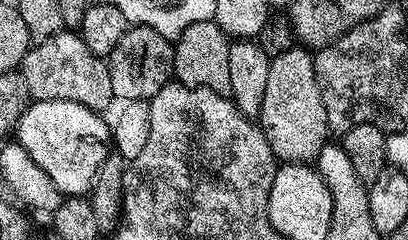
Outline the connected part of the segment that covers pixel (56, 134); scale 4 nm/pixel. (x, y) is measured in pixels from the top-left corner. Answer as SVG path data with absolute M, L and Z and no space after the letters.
M34 100L18 120L16 140L59 192L66 196L86 196L94 186L96 170L107 163L110 131L106 129L106 121L91 108L76 102Z

